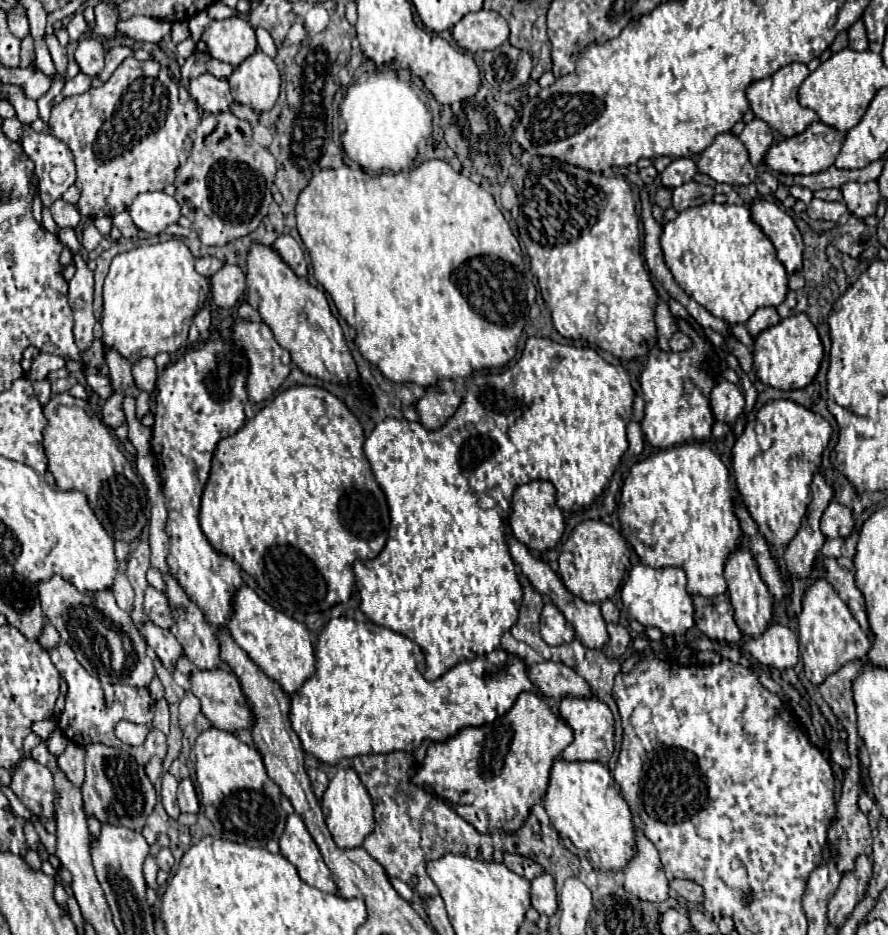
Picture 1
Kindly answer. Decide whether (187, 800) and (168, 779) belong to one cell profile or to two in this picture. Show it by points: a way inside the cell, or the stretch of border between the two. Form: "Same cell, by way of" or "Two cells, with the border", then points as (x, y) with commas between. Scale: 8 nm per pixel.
Two cells, with the border (178, 782), (176, 796), (177, 805), (179, 806), (180, 813)

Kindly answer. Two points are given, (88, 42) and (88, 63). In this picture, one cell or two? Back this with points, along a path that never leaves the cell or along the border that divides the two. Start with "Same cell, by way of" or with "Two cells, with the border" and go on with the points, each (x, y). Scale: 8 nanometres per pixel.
Same cell, by way of (86, 53)

